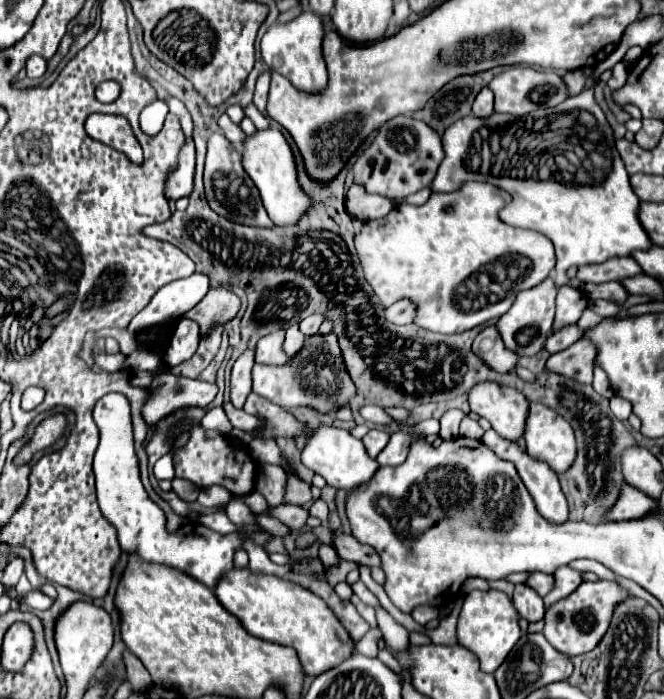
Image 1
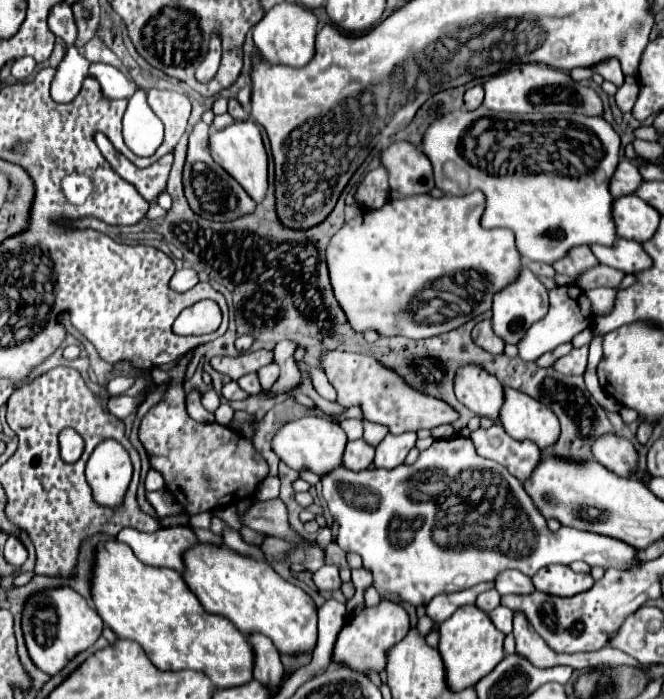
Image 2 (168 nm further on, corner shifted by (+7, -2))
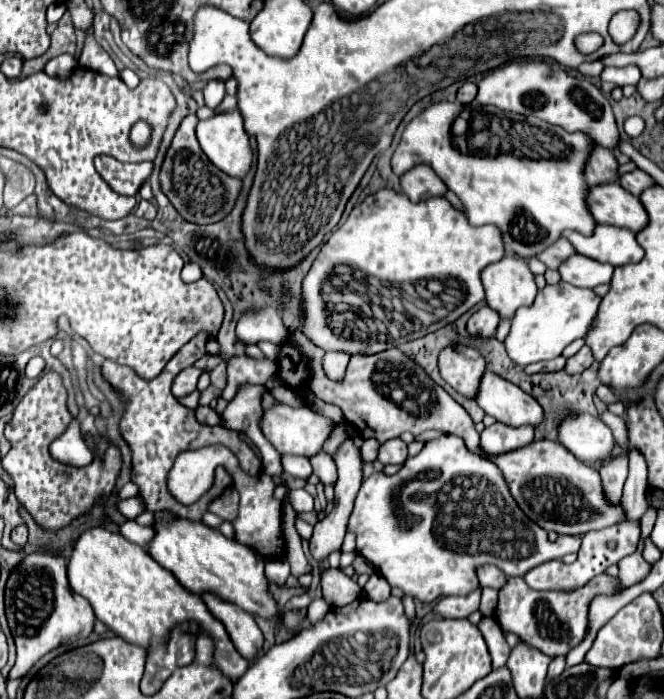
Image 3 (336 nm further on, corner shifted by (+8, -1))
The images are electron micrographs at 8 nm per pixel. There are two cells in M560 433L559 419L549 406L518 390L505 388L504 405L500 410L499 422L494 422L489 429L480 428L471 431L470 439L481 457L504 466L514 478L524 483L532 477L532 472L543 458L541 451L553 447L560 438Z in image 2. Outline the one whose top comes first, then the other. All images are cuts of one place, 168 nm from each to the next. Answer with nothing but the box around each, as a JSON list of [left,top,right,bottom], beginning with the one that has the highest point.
[[499,388,560,451],[470,422,543,483]]

